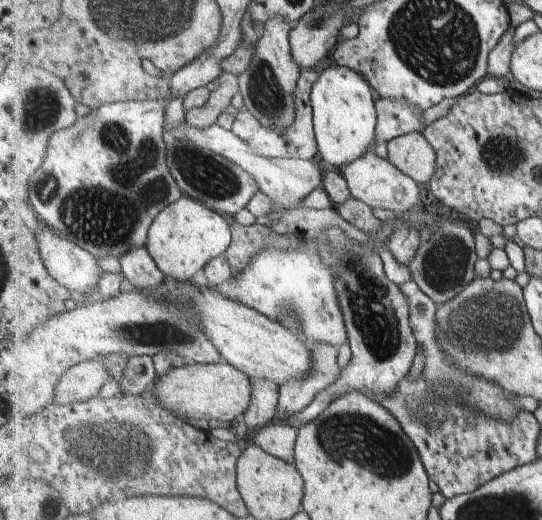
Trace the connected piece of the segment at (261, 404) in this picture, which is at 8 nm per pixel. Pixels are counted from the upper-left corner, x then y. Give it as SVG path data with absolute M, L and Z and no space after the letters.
M252 379L252 401L244 415L247 427L262 429L276 420L280 388L272 379Z

